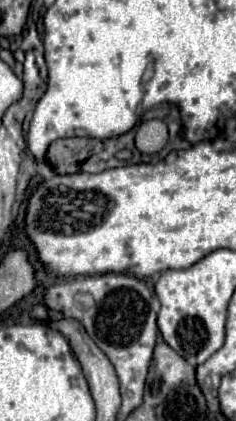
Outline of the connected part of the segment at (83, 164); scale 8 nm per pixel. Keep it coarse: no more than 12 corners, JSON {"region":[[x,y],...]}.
{"region":[[93,138],[49,146],[57,174],[105,170],[105,148]]}

